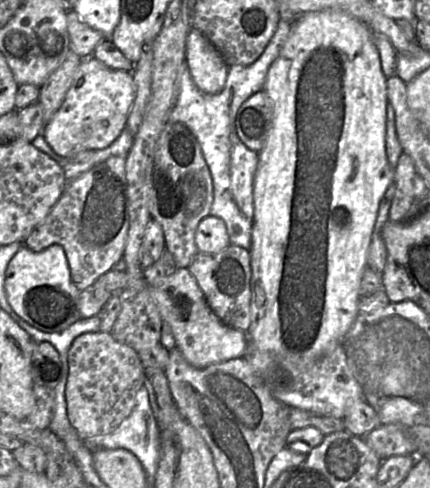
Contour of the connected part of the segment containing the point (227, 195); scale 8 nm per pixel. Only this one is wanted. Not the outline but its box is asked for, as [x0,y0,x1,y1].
[169,19,291,249]

